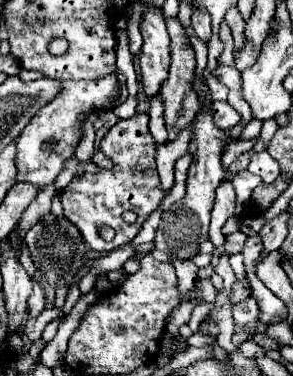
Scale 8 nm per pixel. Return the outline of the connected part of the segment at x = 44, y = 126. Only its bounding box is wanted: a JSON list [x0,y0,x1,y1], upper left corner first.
[16,74,118,186]

